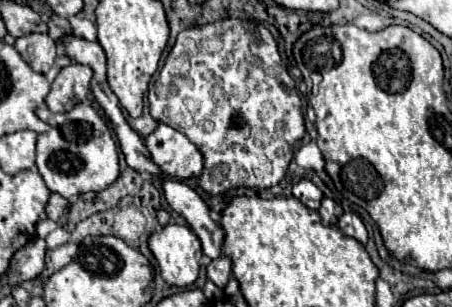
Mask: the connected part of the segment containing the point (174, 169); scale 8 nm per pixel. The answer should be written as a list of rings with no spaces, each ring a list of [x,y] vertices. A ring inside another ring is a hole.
[[[159,123],[159,127],[145,137],[145,145],[151,159],[173,179],[195,179],[203,173],[203,155],[185,133],[171,125]]]

